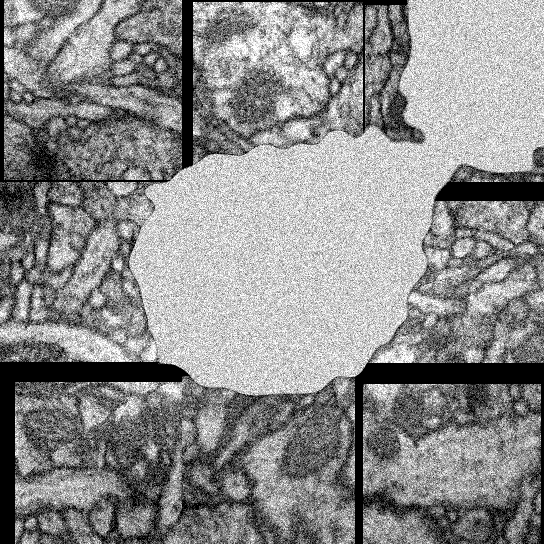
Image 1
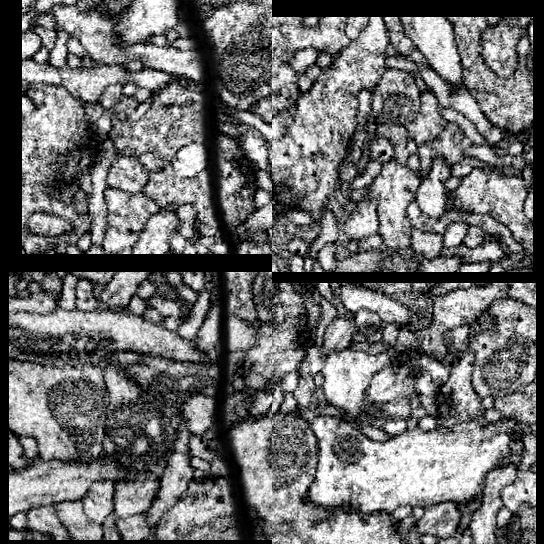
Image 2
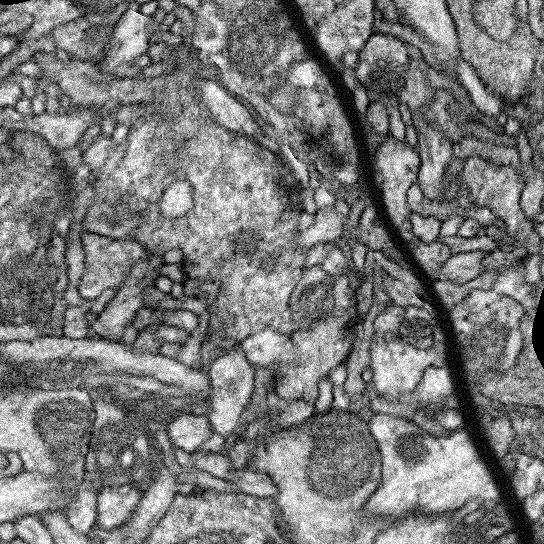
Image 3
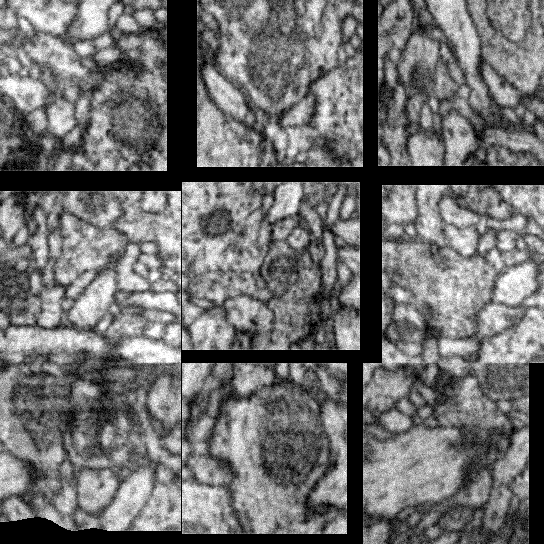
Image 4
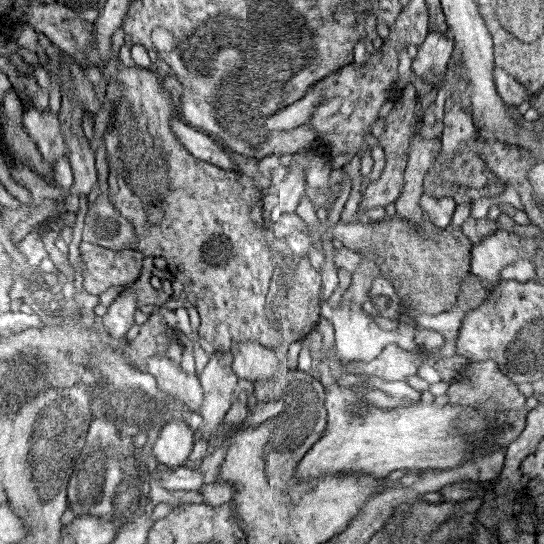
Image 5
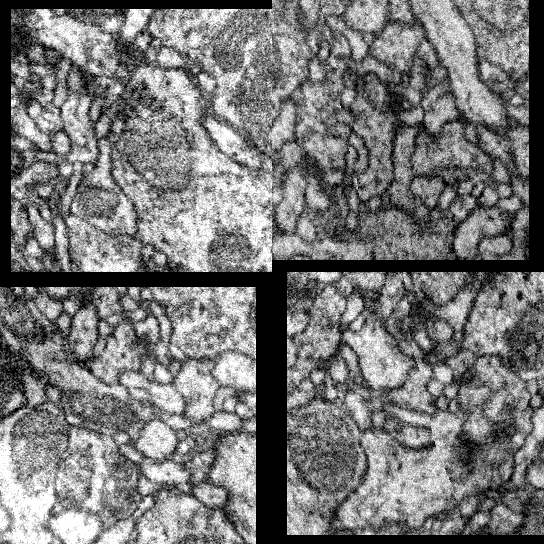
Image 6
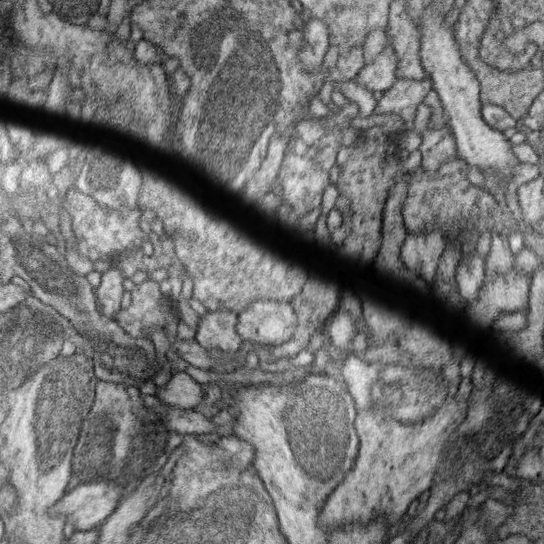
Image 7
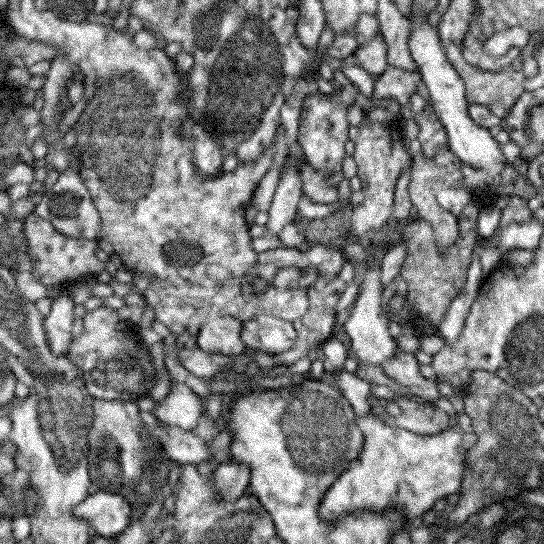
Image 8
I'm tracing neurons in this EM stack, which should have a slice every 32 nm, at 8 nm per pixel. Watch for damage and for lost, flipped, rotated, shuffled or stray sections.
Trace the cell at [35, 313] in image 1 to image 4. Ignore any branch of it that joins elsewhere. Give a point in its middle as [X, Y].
[52, 297]

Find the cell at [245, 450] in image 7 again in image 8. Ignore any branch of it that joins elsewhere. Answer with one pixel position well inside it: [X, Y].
[230, 482]

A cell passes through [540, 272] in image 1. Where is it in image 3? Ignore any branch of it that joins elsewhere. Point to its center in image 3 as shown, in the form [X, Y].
[511, 284]

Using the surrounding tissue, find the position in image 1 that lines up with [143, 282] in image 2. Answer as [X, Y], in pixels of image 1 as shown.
[96, 290]

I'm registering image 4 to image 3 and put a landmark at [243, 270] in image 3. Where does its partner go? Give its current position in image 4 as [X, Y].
[216, 245]

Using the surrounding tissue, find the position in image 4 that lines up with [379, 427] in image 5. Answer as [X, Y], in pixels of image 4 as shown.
[382, 465]

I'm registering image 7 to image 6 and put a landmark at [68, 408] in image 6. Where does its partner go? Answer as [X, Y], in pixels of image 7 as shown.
[97, 358]

